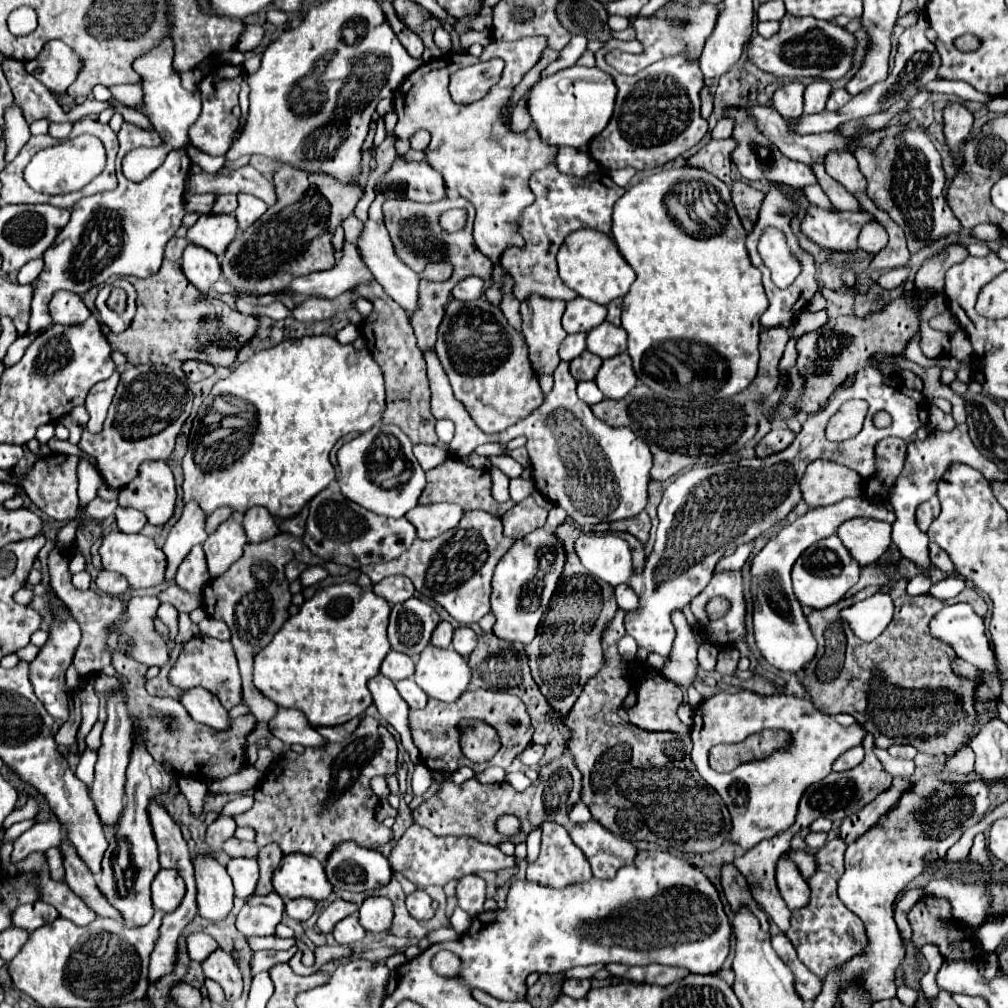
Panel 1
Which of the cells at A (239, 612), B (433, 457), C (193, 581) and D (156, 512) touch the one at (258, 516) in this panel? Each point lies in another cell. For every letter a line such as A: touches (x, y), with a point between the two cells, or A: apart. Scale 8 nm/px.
A: touches (264, 540)
B: apart
C: apart
D: apart

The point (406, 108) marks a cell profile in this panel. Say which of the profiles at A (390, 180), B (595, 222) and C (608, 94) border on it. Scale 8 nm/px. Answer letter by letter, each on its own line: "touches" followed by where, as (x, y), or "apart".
A: touches (437, 172)
B: touches (522, 210)
C: touches (540, 138)

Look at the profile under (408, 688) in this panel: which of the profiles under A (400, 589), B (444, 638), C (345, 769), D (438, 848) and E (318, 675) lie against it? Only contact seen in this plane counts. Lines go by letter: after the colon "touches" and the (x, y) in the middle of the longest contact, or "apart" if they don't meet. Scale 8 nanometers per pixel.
A: apart
B: apart
C: apart
D: apart
E: apart

